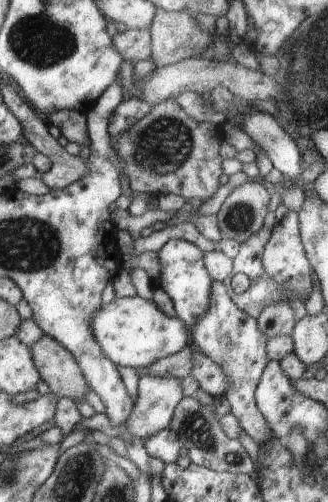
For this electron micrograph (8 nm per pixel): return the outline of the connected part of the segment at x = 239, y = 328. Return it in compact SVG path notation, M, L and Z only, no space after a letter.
M212 281L208 311L191 329L191 334L193 346L213 359L228 376L229 386L224 395L231 405L232 414L238 418L240 427L260 446L266 446L273 432L265 417L259 412L254 394L270 358L266 351L268 338L259 330L256 319L235 306L222 282Z

